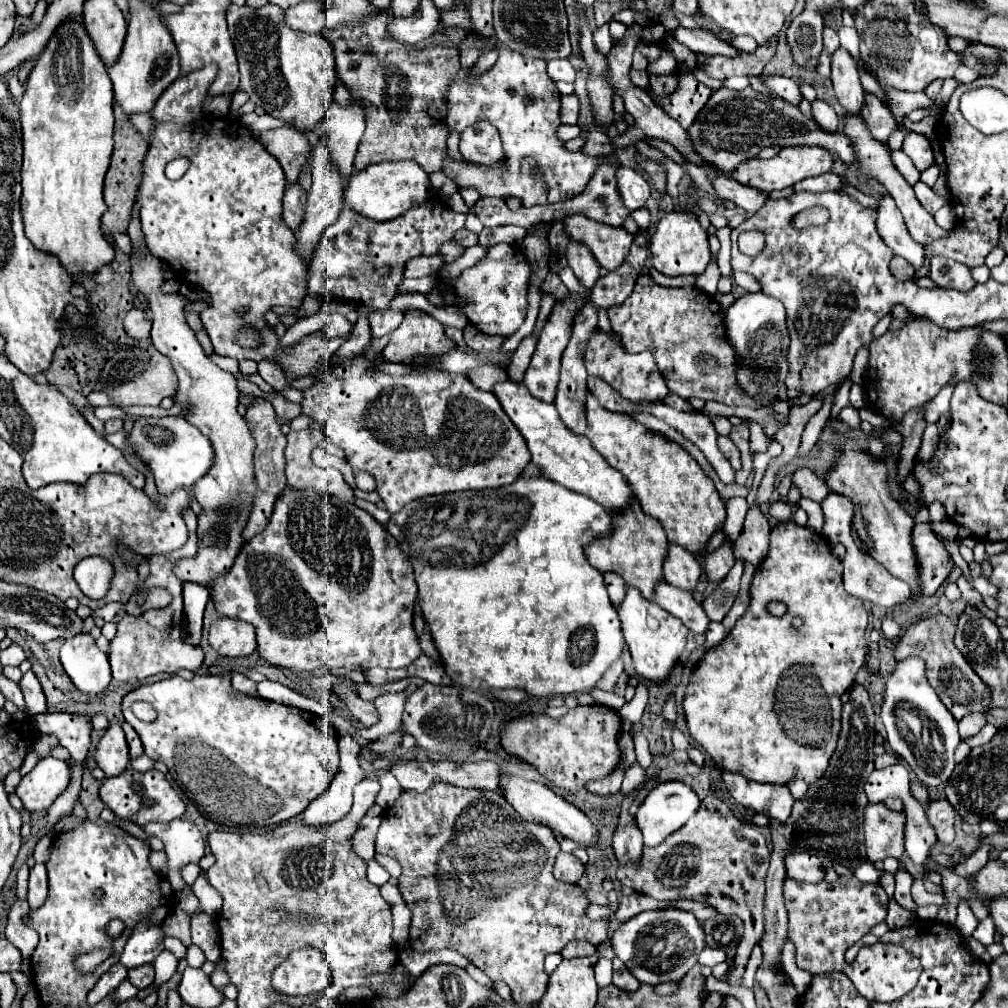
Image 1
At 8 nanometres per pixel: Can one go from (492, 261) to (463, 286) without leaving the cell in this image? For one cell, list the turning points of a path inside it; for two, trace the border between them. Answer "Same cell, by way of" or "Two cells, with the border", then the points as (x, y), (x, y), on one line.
Same cell, by way of (477, 276)

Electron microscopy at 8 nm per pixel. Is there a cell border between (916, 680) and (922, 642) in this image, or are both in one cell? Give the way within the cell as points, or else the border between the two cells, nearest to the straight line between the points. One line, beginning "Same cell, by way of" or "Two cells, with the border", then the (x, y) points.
Two cells, with the border (896, 660), (920, 656), (925, 661), (929, 684), (939, 693), (942, 703), (958, 721)

